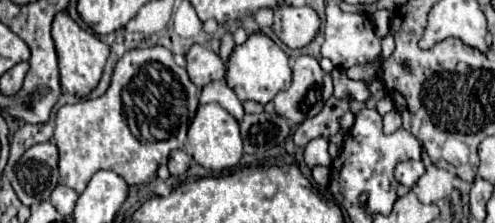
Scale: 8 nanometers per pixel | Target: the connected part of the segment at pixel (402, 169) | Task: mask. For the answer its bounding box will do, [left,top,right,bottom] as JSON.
[396,161,426,187]

